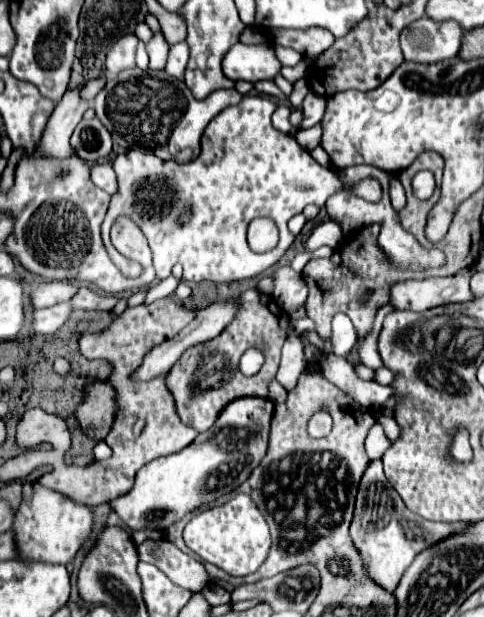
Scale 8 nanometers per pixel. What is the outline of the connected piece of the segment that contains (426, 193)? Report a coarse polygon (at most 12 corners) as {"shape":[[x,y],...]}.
{"shape":[[422,170],[412,181],[416,197],[430,197],[435,189],[432,172]]}

